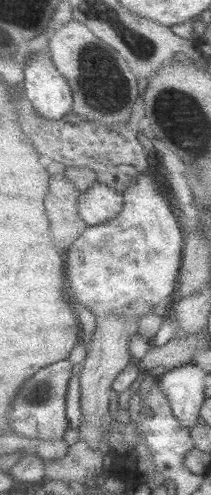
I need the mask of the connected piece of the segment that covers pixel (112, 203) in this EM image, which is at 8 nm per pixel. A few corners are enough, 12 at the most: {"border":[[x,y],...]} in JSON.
{"border":[[99,182],[81,196],[90,226],[116,219],[123,192]]}

